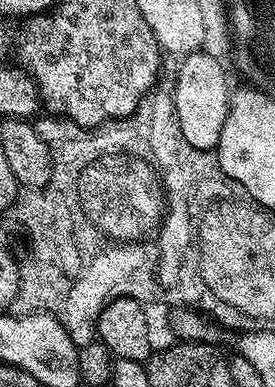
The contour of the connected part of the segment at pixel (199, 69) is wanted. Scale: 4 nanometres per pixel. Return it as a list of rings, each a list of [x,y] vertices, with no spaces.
[[[199,49],[181,56],[178,76],[174,79],[172,94],[174,96],[174,116],[180,125],[180,133],[184,133],[184,141],[194,145],[196,149],[214,151],[220,141],[220,133],[224,133],[224,121],[228,117],[232,87],[226,84],[226,71],[222,63],[214,55],[209,55],[206,49]]]

